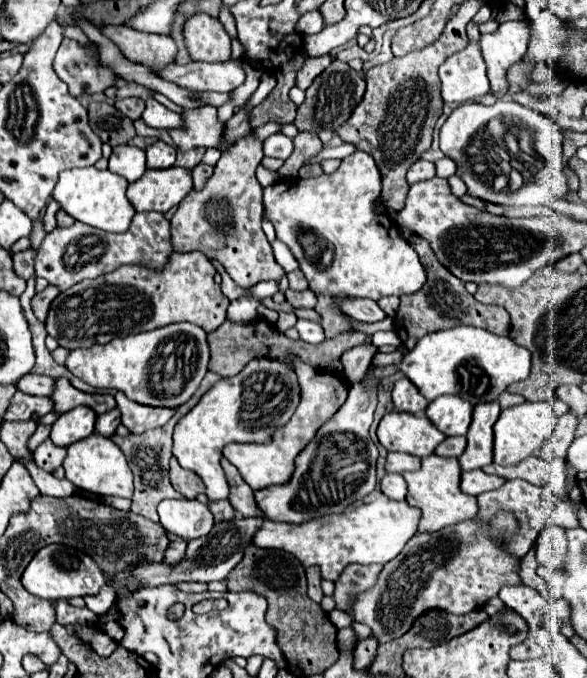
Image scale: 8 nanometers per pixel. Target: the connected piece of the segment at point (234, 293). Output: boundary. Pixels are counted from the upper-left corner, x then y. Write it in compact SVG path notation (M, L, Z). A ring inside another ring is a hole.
M214 259L210 260L218 273L220 273L220 275L222 276L222 282L220 284L221 291L223 291L223 294L229 301L239 299L240 297L247 296L249 294L248 290L240 288L233 282L233 280L227 275L224 268L218 261Z

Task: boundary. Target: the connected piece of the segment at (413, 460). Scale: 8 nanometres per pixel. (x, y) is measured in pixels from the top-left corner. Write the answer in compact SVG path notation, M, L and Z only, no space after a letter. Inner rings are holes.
M389 453L385 471L387 473L405 473L405 471L417 471L421 465L419 457L407 455L407 453Z

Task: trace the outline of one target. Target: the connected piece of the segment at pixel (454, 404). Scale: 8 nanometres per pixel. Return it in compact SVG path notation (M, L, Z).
M441 395L429 403L425 415L445 435L465 435L473 419L473 405L457 395Z

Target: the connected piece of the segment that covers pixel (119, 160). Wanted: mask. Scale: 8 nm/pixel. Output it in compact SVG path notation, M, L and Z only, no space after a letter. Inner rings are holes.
M117 145L109 157L109 171L125 177L127 181L137 181L145 173L145 151L135 145Z

